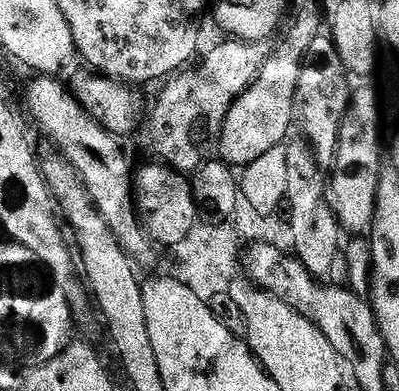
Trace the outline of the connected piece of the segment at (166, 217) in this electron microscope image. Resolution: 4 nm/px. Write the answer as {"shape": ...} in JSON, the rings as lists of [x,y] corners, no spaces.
{"shape":[[[150,163],[136,172],[133,179],[133,196],[140,224],[156,244],[174,247],[181,243],[191,230],[197,227],[199,216],[195,197],[192,195],[191,181],[176,170],[162,163]]]}

